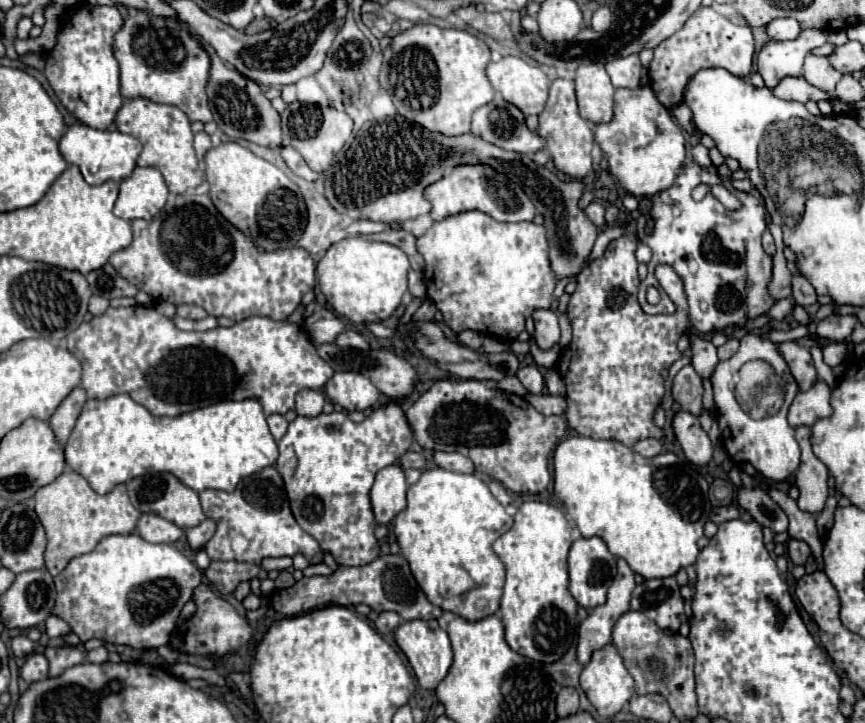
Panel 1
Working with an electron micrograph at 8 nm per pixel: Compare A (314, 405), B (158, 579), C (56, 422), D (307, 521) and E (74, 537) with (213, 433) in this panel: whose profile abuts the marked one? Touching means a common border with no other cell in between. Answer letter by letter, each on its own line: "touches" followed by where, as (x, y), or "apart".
A: apart
B: apart
C: touches (75, 421)
D: touches (278, 453)
E: touches (89, 484)

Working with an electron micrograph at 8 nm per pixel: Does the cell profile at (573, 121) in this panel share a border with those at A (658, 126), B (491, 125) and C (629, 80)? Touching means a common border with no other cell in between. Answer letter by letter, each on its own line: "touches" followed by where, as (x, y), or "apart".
A: touches (594, 136)
B: touches (543, 137)
C: apart

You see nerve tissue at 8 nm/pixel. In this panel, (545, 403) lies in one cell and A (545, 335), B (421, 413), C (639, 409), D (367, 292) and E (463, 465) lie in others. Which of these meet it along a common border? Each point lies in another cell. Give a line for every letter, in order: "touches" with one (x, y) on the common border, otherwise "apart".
A: apart
B: touches (538, 410)
C: touches (566, 403)
D: apart
E: apart

